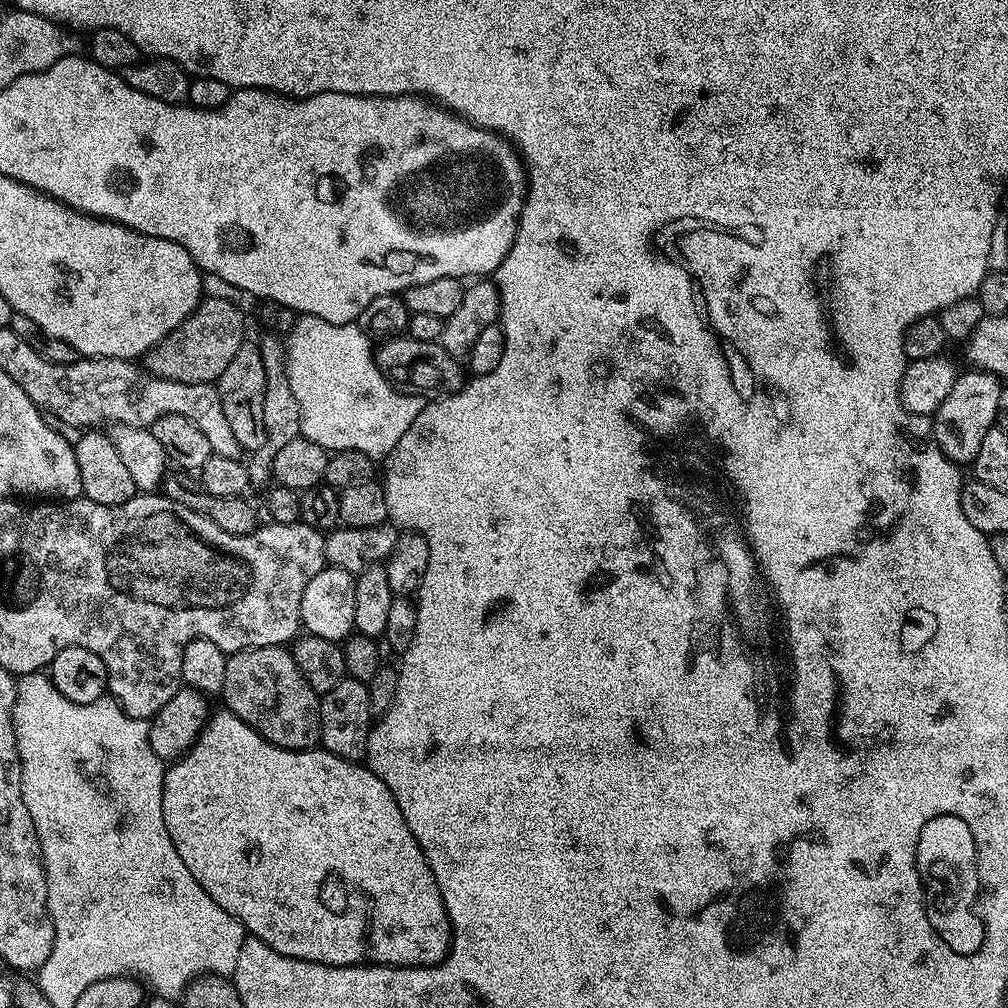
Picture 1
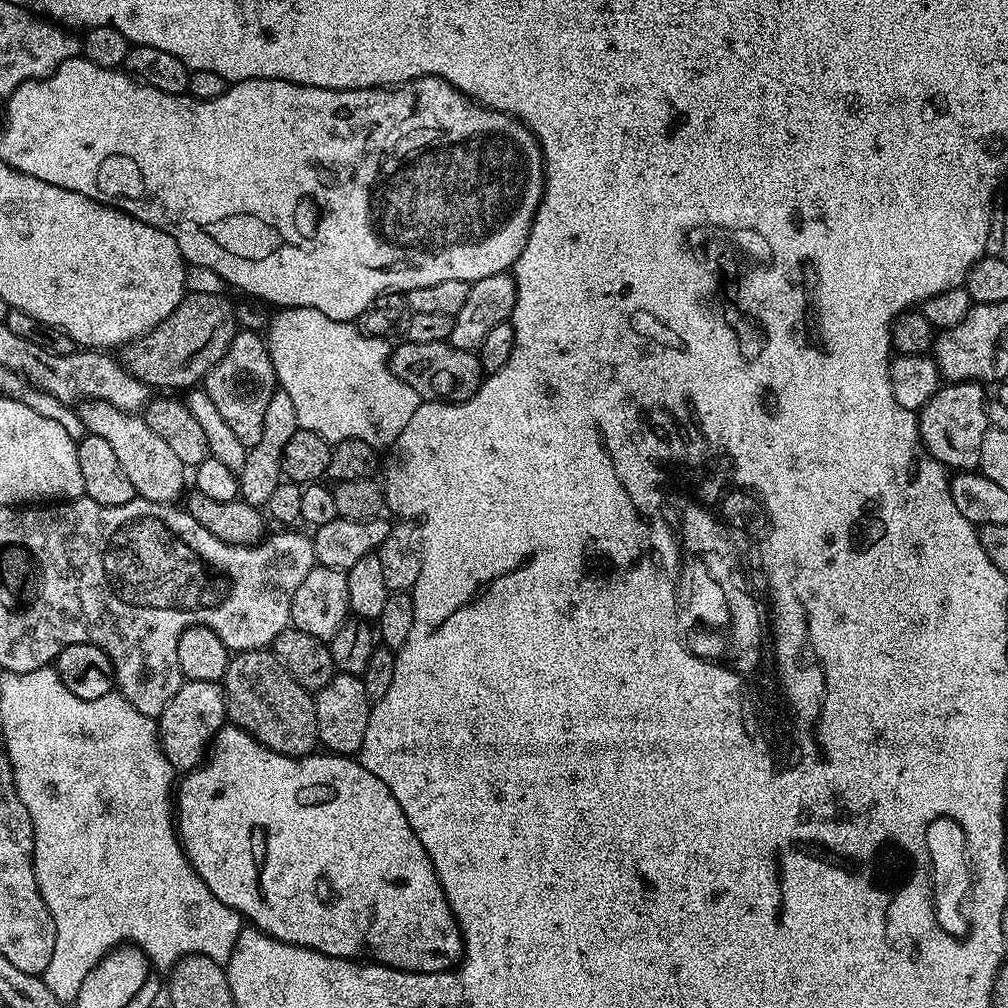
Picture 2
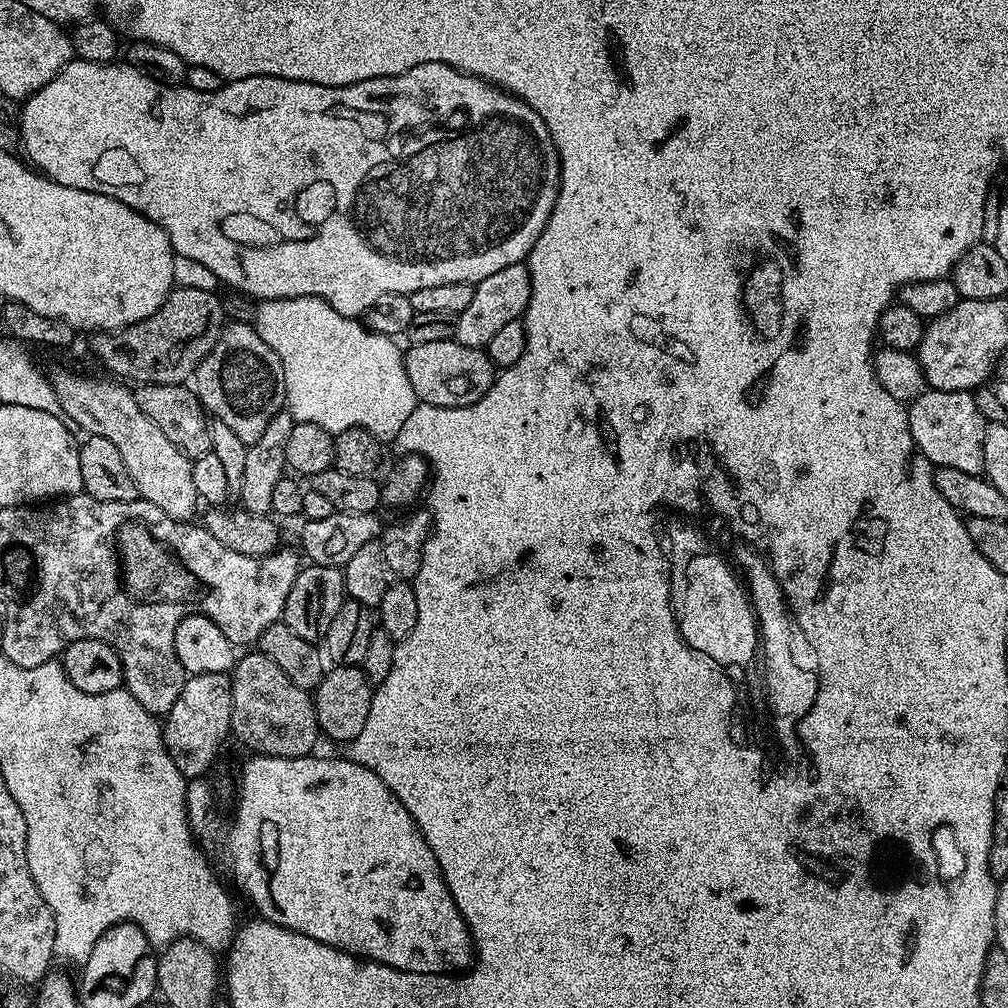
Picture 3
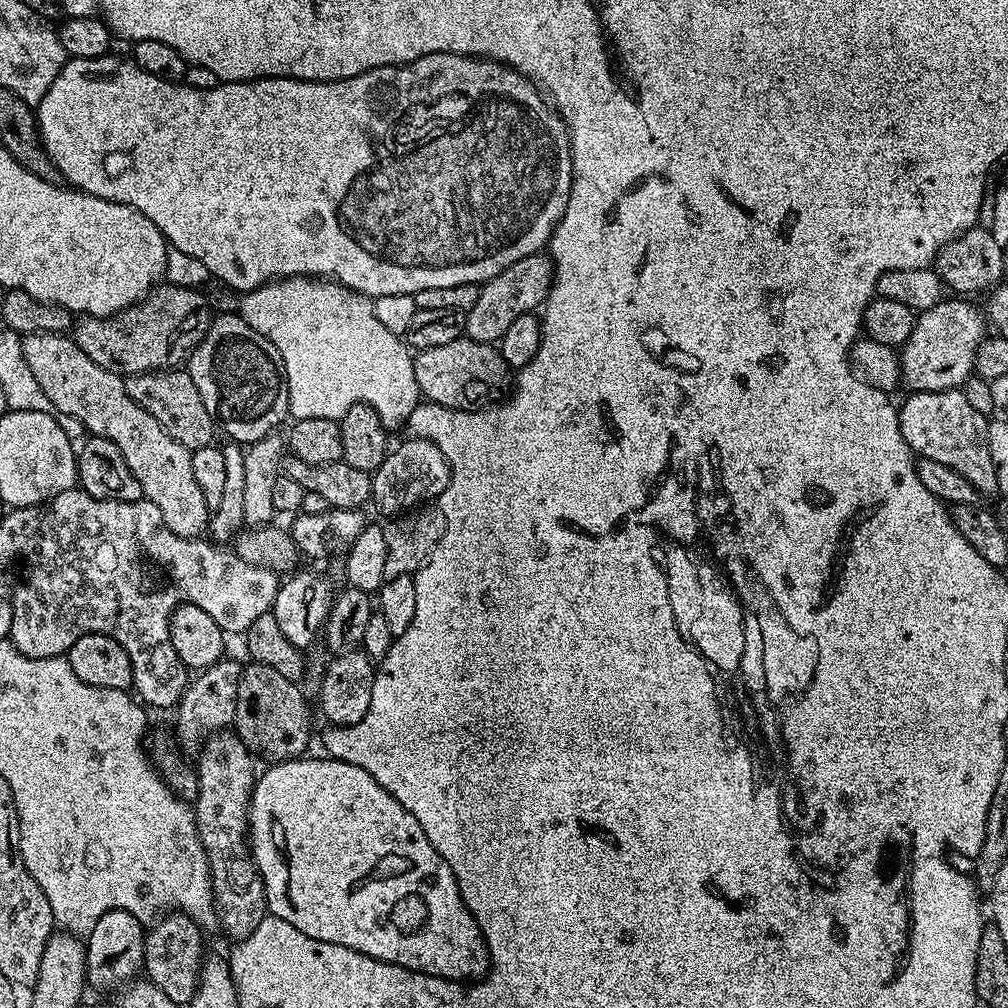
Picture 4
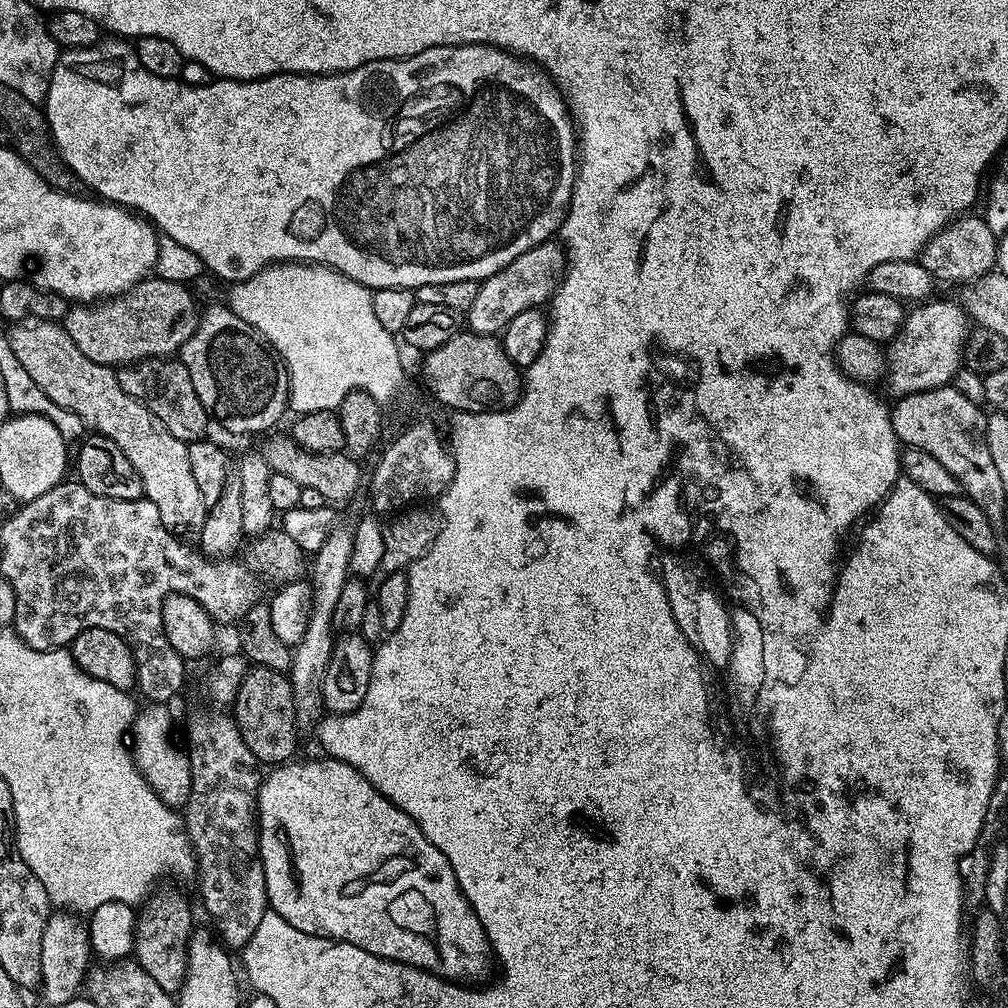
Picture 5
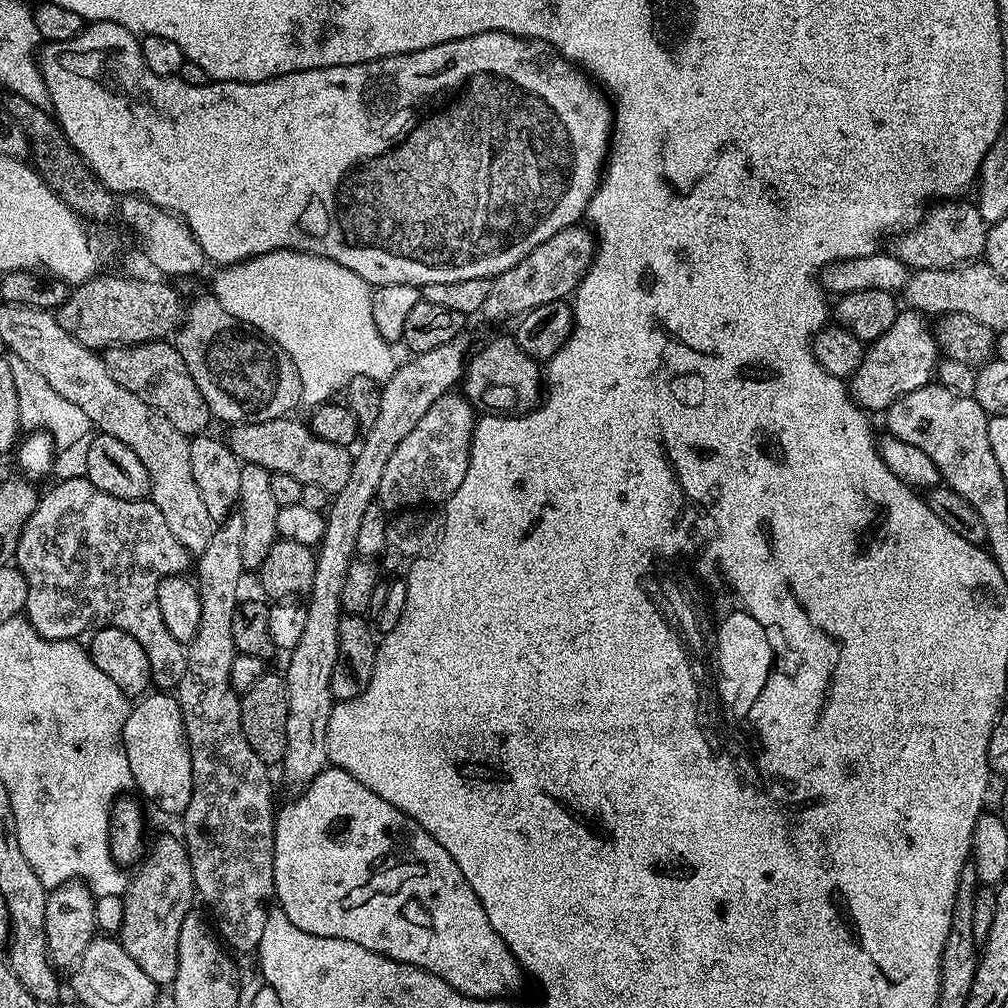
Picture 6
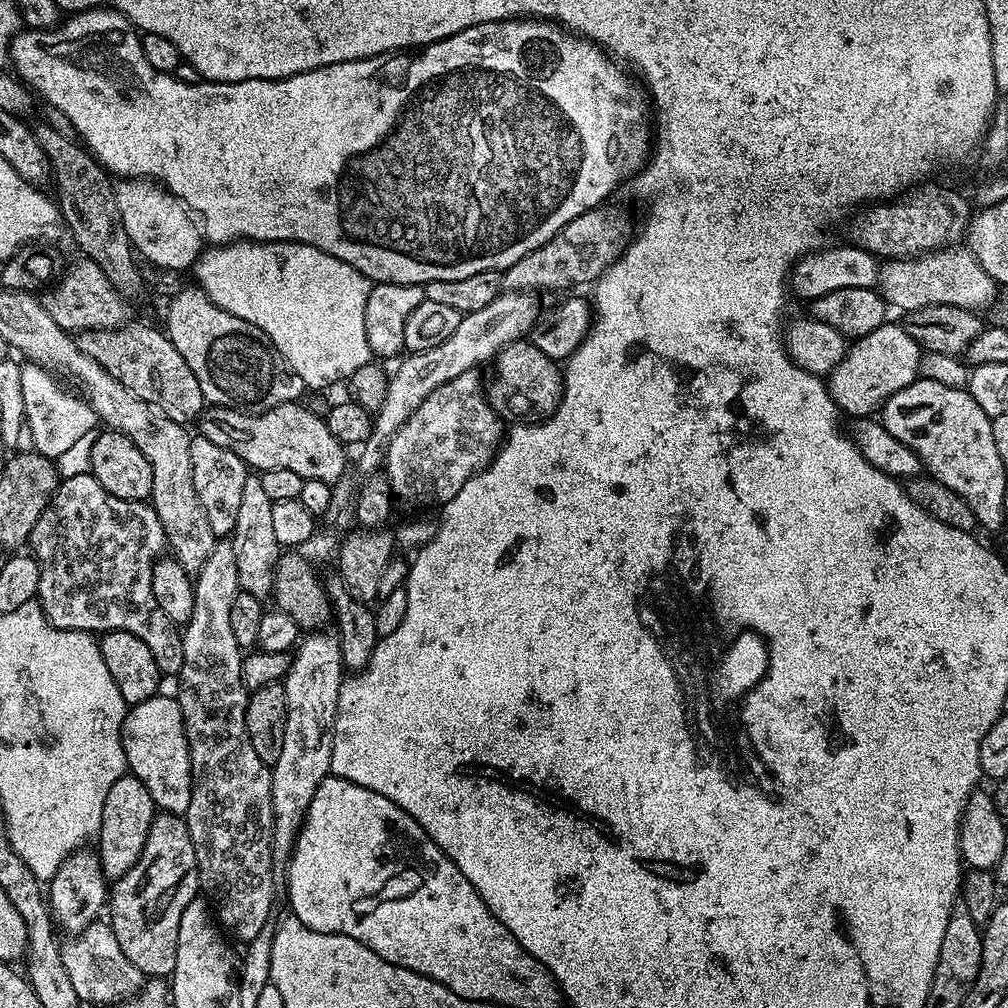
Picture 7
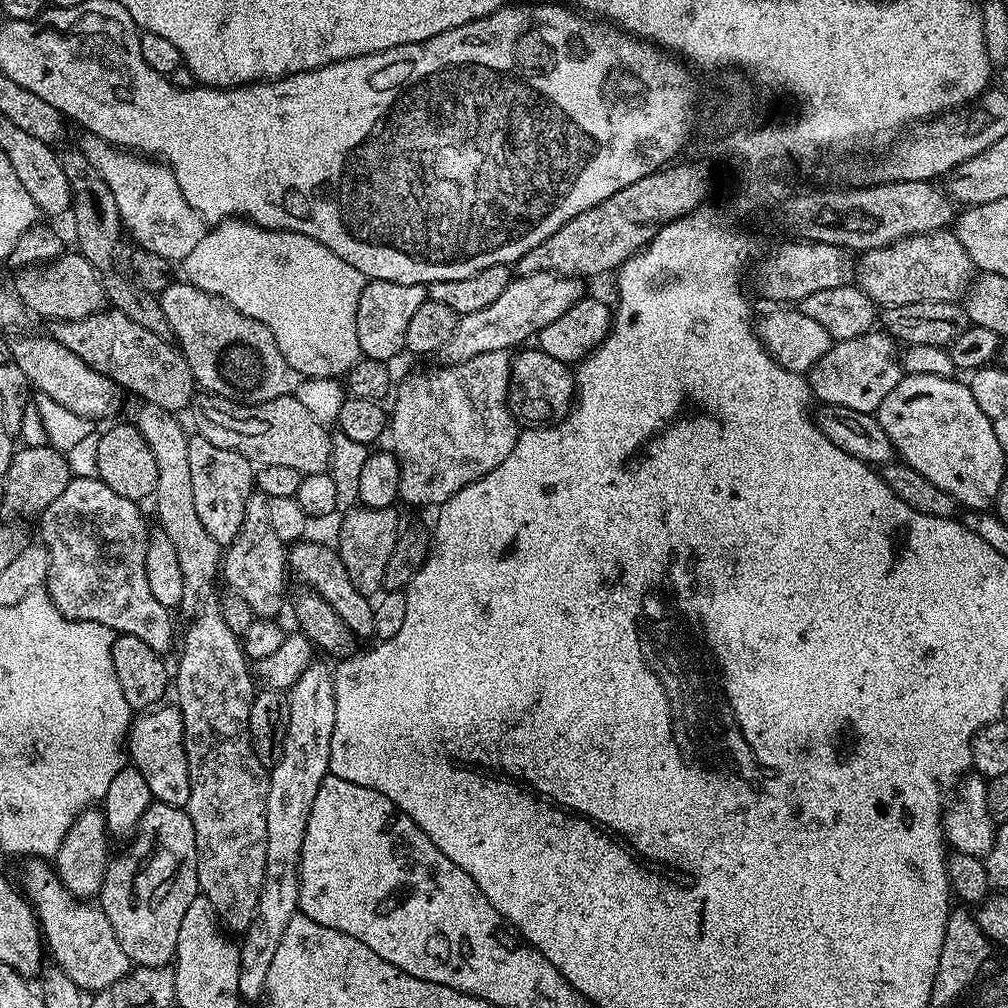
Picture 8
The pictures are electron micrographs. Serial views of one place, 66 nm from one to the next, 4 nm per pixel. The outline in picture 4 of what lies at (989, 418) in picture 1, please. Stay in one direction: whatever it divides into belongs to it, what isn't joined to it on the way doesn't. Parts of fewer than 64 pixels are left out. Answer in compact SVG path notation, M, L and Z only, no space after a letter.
M963 391L951 392L913 392L905 395L904 405L899 405L900 429L902 438L908 447L920 458L934 458L934 462L942 462L942 466L950 466L958 470L958 474L966 477L976 487L981 497L996 496L999 493L998 474L994 474L994 458L990 458L988 445L989 417L978 414L970 402L966 402Z

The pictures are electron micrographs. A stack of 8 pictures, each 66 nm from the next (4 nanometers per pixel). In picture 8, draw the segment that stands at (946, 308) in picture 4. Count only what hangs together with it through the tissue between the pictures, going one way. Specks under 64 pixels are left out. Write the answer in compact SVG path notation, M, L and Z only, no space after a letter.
M873 330L858 338L835 341L832 349L824 354L818 363L806 373L806 379L812 387L813 397L820 404L837 404L838 406L847 406L850 410L875 413L876 409L880 407L882 398L886 398L886 394L890 394L890 390L894 390L894 386L898 386L901 375L902 360L898 355L897 341L883 330Z

